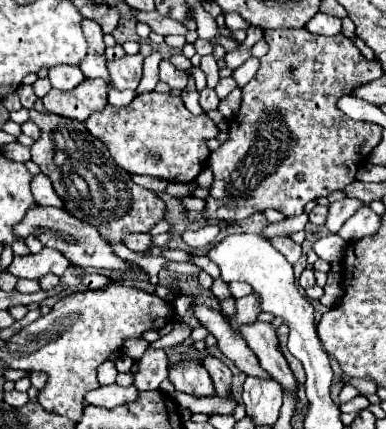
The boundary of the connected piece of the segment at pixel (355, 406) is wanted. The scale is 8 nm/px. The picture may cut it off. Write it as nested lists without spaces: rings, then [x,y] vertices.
[[[358,395],[358,397],[350,399],[348,403],[342,403],[342,405],[340,405],[340,411],[342,411],[342,413],[350,413],[350,411],[362,411],[362,409],[366,409],[368,405],[370,405],[370,401],[368,401],[364,395]]]

